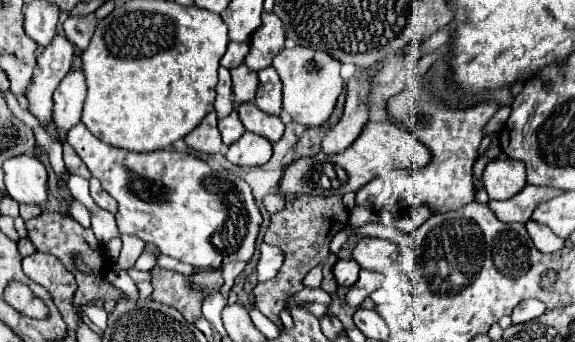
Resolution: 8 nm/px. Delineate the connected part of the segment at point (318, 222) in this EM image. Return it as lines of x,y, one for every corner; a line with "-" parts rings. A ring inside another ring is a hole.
335,194
335,196
297,196
281,212
273,214
271,224
265,232
265,242
281,248
285,254
285,262
273,280
259,282
253,288
255,308
259,312
263,312
269,320
273,320
275,324
281,326
279,312
287,308
289,298
303,288
301,280
305,278
305,274
319,262
323,262
321,288
329,294
335,294
338,285
333,278
332,267
337,256
329,252
329,242
337,232
341,232
347,226
347,220
349,220
349,210
343,206
339,194

